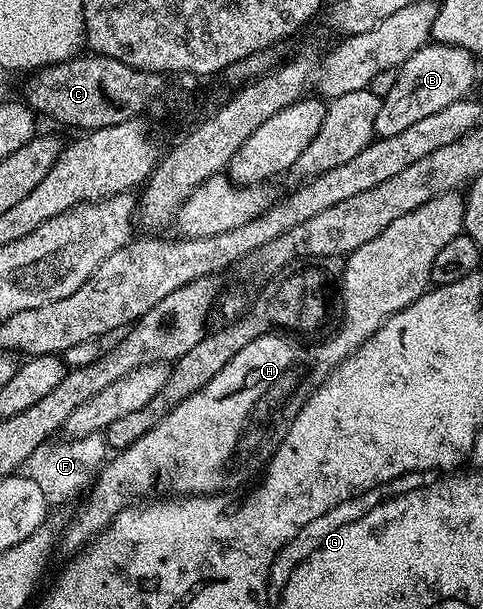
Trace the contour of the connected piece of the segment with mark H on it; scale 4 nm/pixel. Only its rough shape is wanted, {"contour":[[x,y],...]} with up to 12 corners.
{"contour":[[463,193],[347,255],[344,323],[263,334],[105,462],[62,546],[156,482],[251,483],[309,396],[429,289]]}

